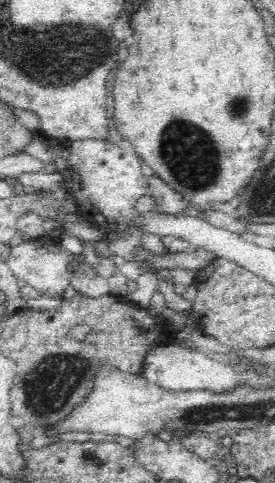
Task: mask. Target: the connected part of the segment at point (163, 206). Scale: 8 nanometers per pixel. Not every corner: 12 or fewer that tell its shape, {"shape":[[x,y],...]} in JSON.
{"shape":[[143,160],[140,164],[157,212],[189,211],[181,194],[167,186]]}

